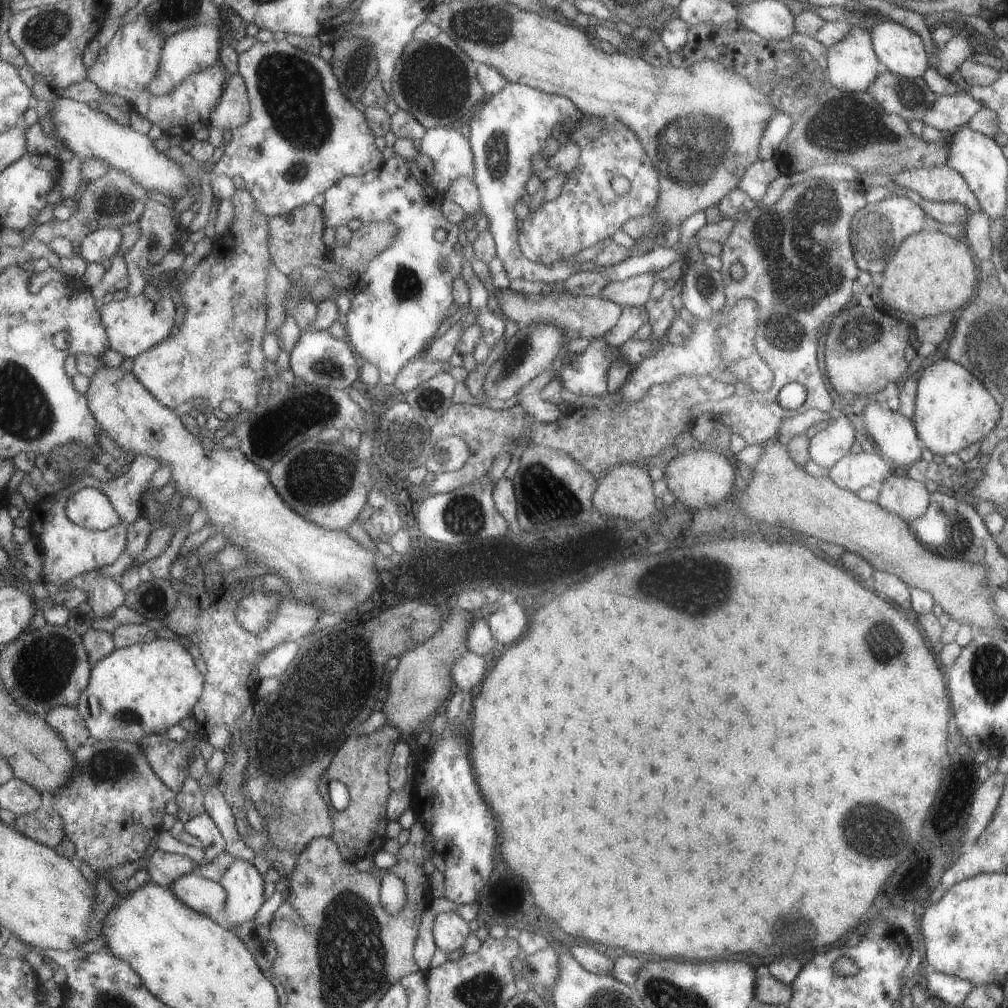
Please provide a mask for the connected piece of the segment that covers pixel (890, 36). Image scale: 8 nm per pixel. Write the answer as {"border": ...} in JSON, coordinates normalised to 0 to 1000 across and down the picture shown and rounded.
{"border":[[[876,20],[862,31],[871,63],[894,77],[917,76],[920,54],[914,37],[886,20]]]}

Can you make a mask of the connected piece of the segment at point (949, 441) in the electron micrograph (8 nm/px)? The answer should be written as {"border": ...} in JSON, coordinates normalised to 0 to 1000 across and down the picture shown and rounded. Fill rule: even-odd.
{"border":[[[936,354],[926,356],[914,367],[904,417],[914,442],[929,454],[947,450],[965,438],[972,438],[994,417],[995,413],[991,409],[993,407],[987,396],[983,395],[970,375],[963,373],[955,363]]]}

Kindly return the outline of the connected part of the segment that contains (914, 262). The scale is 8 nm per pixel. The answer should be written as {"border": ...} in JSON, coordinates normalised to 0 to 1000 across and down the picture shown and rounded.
{"border":[[[913,227],[892,241],[888,252],[886,252],[886,258],[880,260],[880,264],[877,264],[874,269],[874,275],[874,282],[868,289],[872,289],[874,302],[878,302],[878,308],[884,306],[884,308],[892,308],[896,312],[904,312],[908,315],[914,315],[914,317],[906,319],[905,339],[923,339],[930,343],[943,327],[943,321],[946,319],[943,310],[949,308],[951,304],[955,304],[957,300],[961,300],[966,294],[969,267],[967,267],[967,260],[965,260],[965,251],[955,235],[943,236],[933,229],[919,230]]]}

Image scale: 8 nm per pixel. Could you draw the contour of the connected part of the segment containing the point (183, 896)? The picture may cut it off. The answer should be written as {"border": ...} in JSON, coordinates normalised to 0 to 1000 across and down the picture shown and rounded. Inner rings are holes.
{"border":[[[189,866],[174,873],[169,881],[180,895],[201,908],[217,912],[225,899],[225,885],[219,877]]]}

